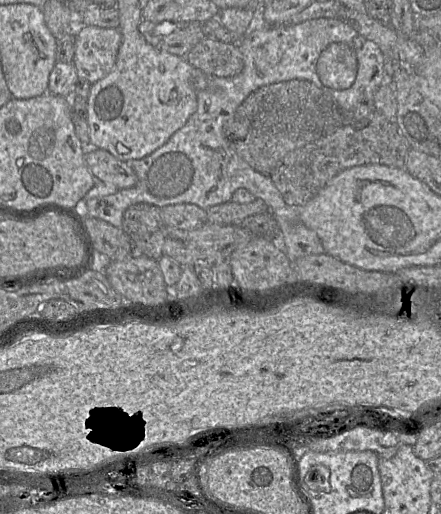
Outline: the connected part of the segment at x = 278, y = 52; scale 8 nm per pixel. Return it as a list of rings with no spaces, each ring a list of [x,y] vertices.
[[[317,18],[299,24],[279,26],[255,24],[236,44],[243,55],[243,70],[232,77],[209,77],[208,86],[197,94],[197,110],[186,124],[150,155],[139,160],[126,161],[137,175],[136,185],[127,189],[119,189],[111,195],[88,200],[85,217],[98,218],[114,227],[121,228],[124,212],[137,203],[147,203],[159,208],[189,203],[207,210],[211,206],[231,201],[233,193],[239,188],[244,188],[256,199],[262,199],[267,204],[268,212],[278,224],[278,243],[290,262],[303,256],[325,253],[318,235],[300,220],[299,208],[301,207],[288,205],[270,176],[254,170],[229,146],[223,133],[223,126],[252,92],[266,85],[292,79],[310,81],[331,96],[342,112],[346,113],[346,122],[361,120],[375,110],[375,92],[386,82],[385,56],[375,42],[360,35],[340,18]]]

